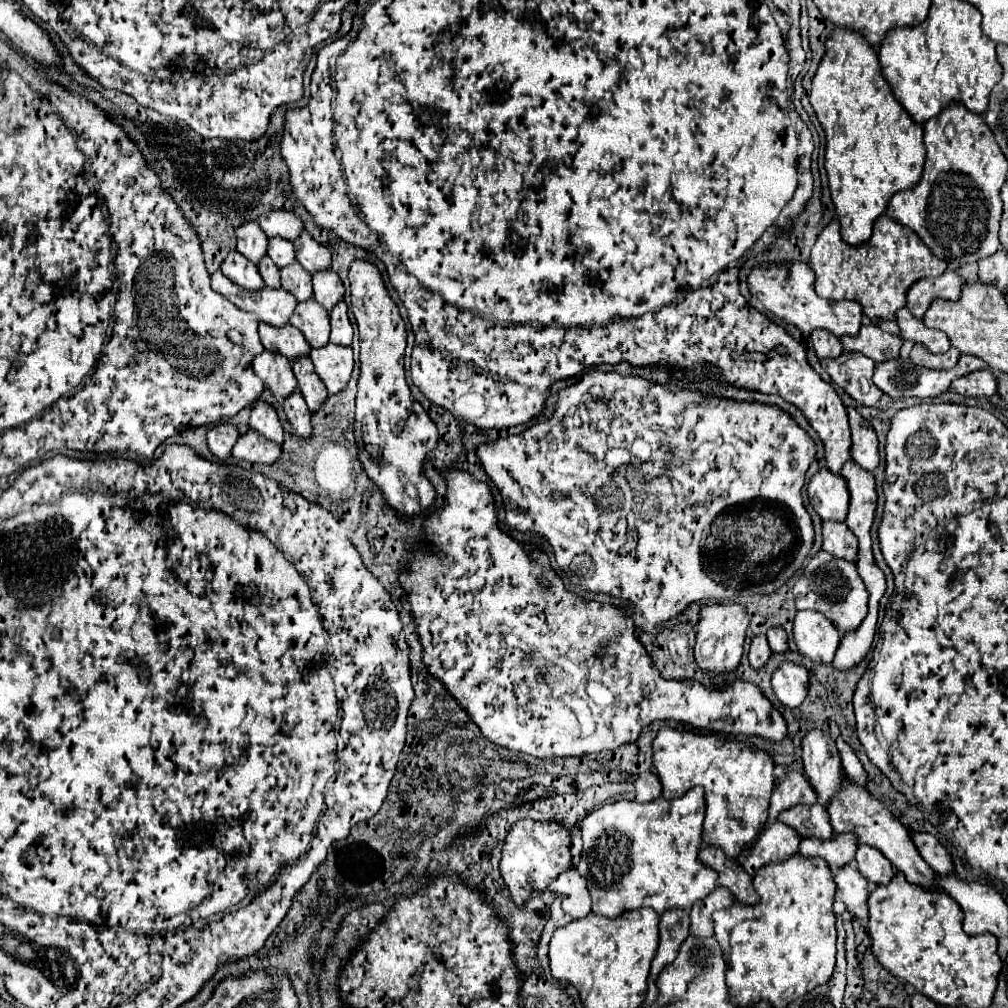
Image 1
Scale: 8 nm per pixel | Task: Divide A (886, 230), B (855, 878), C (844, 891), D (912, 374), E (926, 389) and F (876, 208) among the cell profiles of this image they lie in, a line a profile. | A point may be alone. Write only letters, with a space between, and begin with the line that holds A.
A
B C
D E
F

